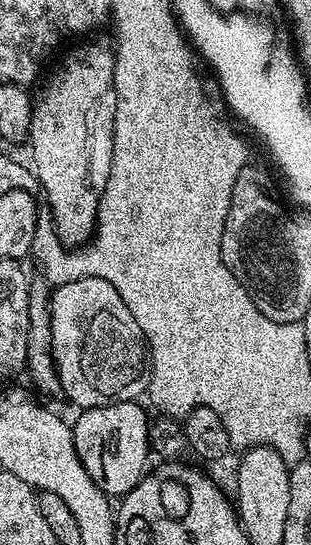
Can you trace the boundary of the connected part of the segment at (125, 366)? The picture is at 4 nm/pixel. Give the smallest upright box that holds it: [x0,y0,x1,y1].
[50,278,152,410]

